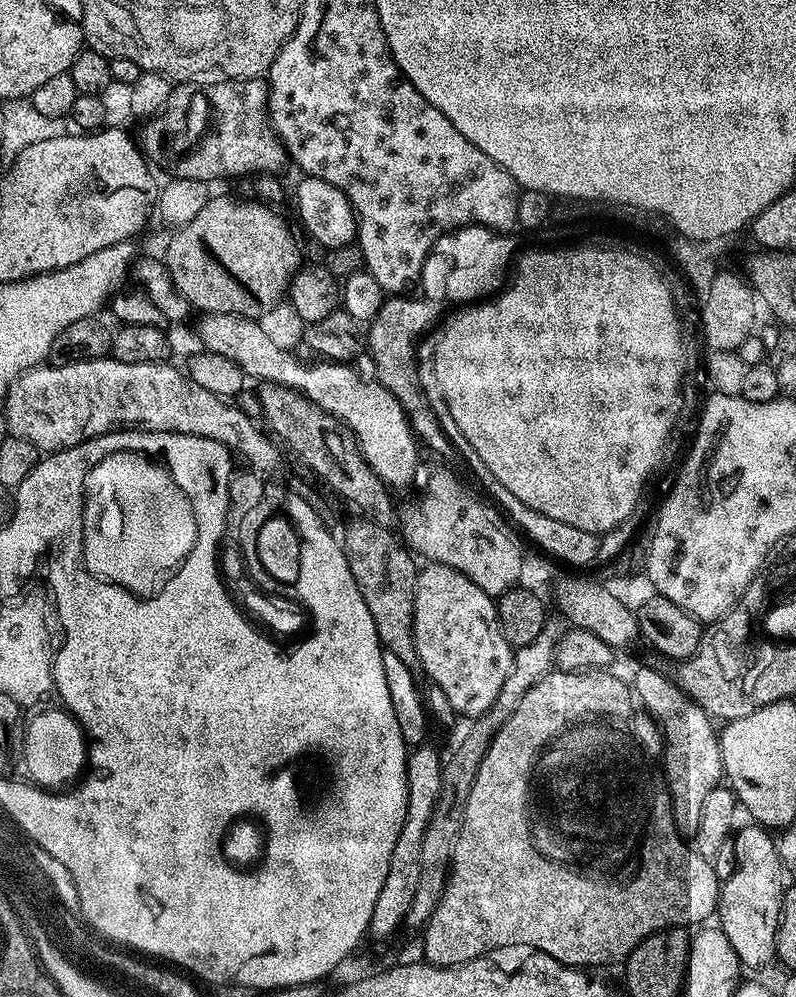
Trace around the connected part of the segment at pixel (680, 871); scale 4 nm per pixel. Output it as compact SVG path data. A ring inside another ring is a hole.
M553 670L548 673L547 676L544 677L543 680L538 681L530 691L527 692L526 695L522 698L522 702L518 702L518 710L514 710L514 714L510 714L510 718L506 718L506 722L502 727L497 730L494 734L494 738L489 742L488 749L486 750L486 754L482 758L482 762L478 766L478 774L474 778L474 786L470 790L470 798L466 802L466 814L462 818L462 830L458 834L458 842L454 846L454 854L452 855L452 866L448 874L448 884L444 887L444 893L442 894L442 898L438 902L438 906L434 910L434 914L429 918L428 923L424 925L422 929L422 941L424 943L424 959L427 963L435 964L438 968L453 968L456 964L461 964L462 962L470 962L474 958L478 958L479 956L486 956L496 951L496 949L501 948L502 946L518 946L521 944L522 946L534 946L538 950L542 950L546 954L550 954L550 958L554 958L558 961L559 964L569 964L571 968L579 968L581 970L596 970L596 967L599 964L616 964L619 965L621 962L627 960L628 955L632 953L632 951L639 946L643 940L645 940L648 936L653 936L655 932L663 932L665 928L671 925L673 927L683 927L683 926L693 926L692 924L699 925L701 922L699 920L704 920L709 915L710 917L715 913L716 910L716 900L720 897L720 886L721 881L717 880L713 869L711 867L706 866L706 868L679 868L679 866L673 867L671 872L669 870L654 870L650 869L647 874L642 874L642 879L634 881L632 884L628 884L628 888L616 888L616 884L588 884L588 880L580 880L580 876L572 876L572 872L564 872L564 868L552 868L552 864L548 864L548 860L540 860L540 856L536 856L536 852L532 852L532 844L528 844L528 820L524 820L524 788L528 788L528 776L532 772L532 759L538 758L541 754L549 747L548 745L548 736L552 736L552 732L560 732L560 728L564 728L564 724L568 724L571 720L580 720L580 716L588 716L588 712L592 712L592 708L596 708L596 712L634 712L634 696L630 691L629 685L623 684L622 681L619 680L616 676L611 676L611 671L608 670L600 670L600 671L583 671L583 672L561 672L559 670ZM672 876L672 920L668 920L668 878Z

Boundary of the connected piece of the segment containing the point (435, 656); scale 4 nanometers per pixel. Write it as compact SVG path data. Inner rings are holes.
M428 562L416 573L412 633L420 668L431 683L442 686L457 717L475 718L490 710L512 669L514 649L502 634L496 605L466 574L450 566Z

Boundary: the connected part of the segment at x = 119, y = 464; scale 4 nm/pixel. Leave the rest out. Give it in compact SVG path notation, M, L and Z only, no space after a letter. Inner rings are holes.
M132 455L112 456L112 459L105 460L88 476L87 493L90 494L87 508L88 564L127 592L131 588L136 588L136 592L156 592L156 588L168 580L172 564L180 564L180 556L184 556L188 544L192 544L192 512L188 512L184 496L172 488L172 480L168 480L160 468L152 468L152 464L144 464L140 456Z

